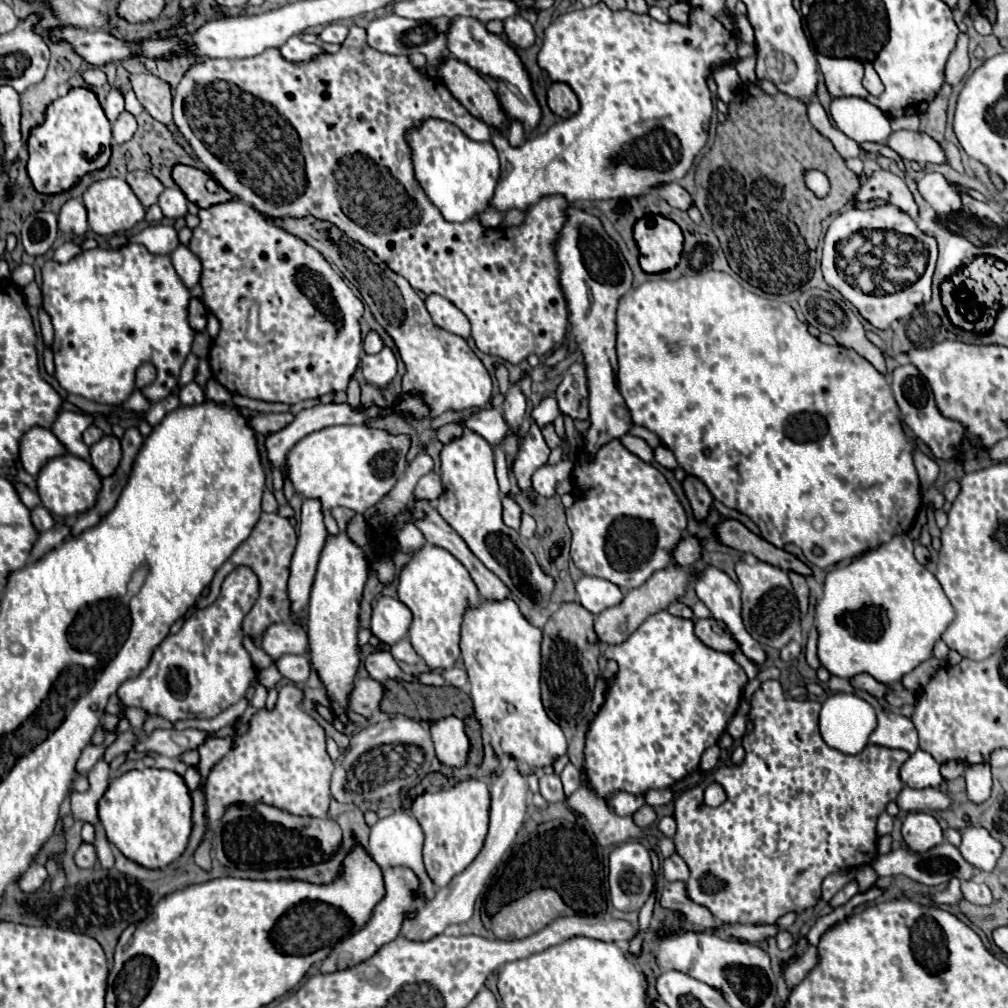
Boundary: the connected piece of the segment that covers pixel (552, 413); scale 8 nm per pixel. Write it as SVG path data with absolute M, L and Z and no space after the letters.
M552 397L544 399L544 401L542 401L538 407L534 407L534 411L532 411L532 419L534 419L540 427L544 427L544 425L552 423L558 415L560 415L558 403L556 403Z

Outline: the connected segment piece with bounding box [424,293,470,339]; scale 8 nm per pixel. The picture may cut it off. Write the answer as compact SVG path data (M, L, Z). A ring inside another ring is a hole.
M432 293L432 295L426 297L424 303L426 303L428 313L432 315L432 321L438 327L442 327L442 329L446 329L454 335L460 335L464 339L470 337L470 323L466 319L466 315L458 307L454 307L448 299Z

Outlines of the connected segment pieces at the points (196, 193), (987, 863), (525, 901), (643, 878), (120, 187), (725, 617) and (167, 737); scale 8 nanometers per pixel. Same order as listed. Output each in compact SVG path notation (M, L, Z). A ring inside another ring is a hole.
M176 165L172 169L172 179L182 189L186 199L196 203L198 207L212 207L212 205L218 205L218 203L232 199L232 195L224 187L218 187L216 193L210 193L206 189L206 181L210 179L210 175L198 167Z
M966 827L962 829L962 857L980 869L982 873L990 873L1002 853L1002 845L990 837L990 833L982 827Z
M546 887L530 891L528 895L502 907L490 919L490 929L498 939L522 939L564 915L574 915L574 911L554 889Z
M626 841L626 843L618 845L610 853L608 881L610 881L610 897L612 897L614 907L620 911L638 911L648 901L648 897L656 885L656 873L652 869L648 849L638 841Z
M108 177L108 179L102 179L102 181L92 183L84 191L82 201L84 201L86 213L88 213L88 225L98 235L112 235L112 233L130 229L138 221L142 221L144 219L144 213L146 213L144 207L140 205L138 197L130 189L130 185L124 179L118 179L118 177Z
M706 567L706 569L702 571L702 575L698 577L698 581L694 583L694 589L696 589L698 599L710 609L712 619L722 621L722 623L726 625L728 633L730 633L732 639L738 643L740 651L742 651L754 665L758 665L758 667L764 665L764 663L766 663L766 651L764 651L762 645L760 645L756 639L752 639L752 635L744 629L744 623L742 623L742 617L740 617L740 589L738 589L738 585L736 585L724 571L720 571L720 569L716 569L716 567Z
M156 729L150 735L140 735L140 743L136 745L138 751L152 751L166 757L180 757L180 753L186 753L190 749L198 749L210 733L200 729Z

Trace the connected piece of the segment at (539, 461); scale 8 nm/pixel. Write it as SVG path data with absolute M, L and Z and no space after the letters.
M532 423L530 431L524 435L524 439L520 443L518 455L516 455L514 465L512 465L512 471L514 471L516 479L518 479L520 489L532 491L530 477L538 467L546 465L548 455L550 455L550 449L548 449L542 433L540 433L540 427L536 423Z

